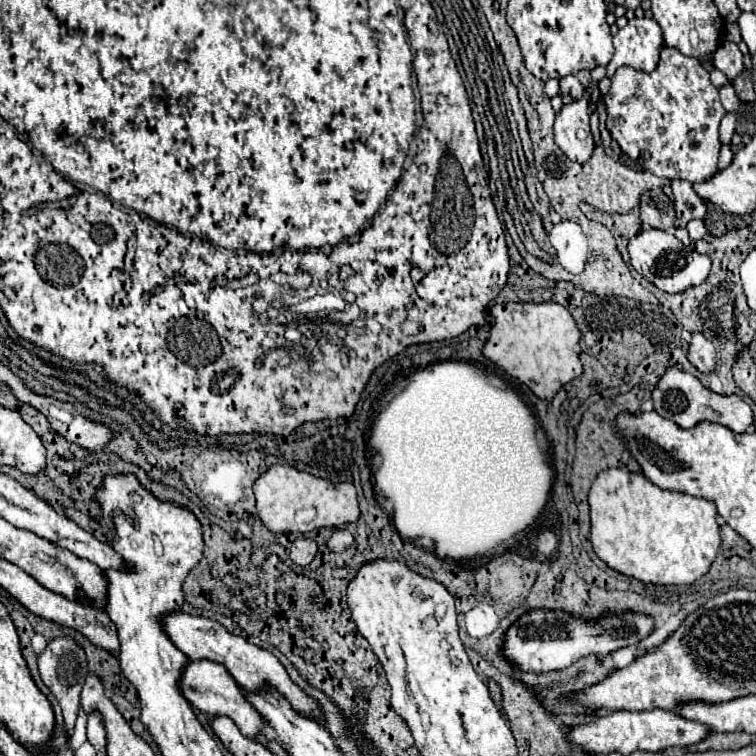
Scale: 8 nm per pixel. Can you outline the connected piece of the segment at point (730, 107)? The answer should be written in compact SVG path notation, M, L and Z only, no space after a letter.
M727 85L727 87L721 89L721 103L723 103L723 107L729 113L735 113L739 109L739 99L737 99L737 95L735 95L735 91L733 91L731 85Z

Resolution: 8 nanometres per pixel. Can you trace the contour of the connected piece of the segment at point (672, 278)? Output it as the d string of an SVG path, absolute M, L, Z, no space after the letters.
M643 229L629 241L629 255L633 269L653 283L657 289L665 293L681 293L691 285L701 285L711 269L711 259L707 255L699 255L697 251L685 247L681 241L675 239L671 231L659 229Z

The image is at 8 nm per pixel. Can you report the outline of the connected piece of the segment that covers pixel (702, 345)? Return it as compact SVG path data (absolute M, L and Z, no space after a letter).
M693 333L691 345L689 345L689 361L701 371L701 373L713 373L715 371L715 359L717 351L711 341L707 341L701 333Z

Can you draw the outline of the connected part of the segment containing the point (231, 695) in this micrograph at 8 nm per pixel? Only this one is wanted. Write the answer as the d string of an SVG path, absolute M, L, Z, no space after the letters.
M189 659L189 665L185 665L185 673L181 673L181 693L195 709L207 713L209 717L215 717L215 715L231 717L239 727L239 731L249 739L255 739L255 735L261 733L265 727L265 721L261 719L261 715L247 703L235 679L219 663L213 663L207 659L201 659L201 661Z

